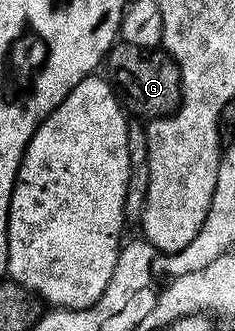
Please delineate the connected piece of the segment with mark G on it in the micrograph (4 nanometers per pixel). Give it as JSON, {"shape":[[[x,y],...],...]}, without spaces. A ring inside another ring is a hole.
{"shape":[[[115,42],[104,60],[104,71],[109,82],[116,88],[121,102],[131,112],[134,110],[136,114],[143,115],[143,117],[138,116],[143,120],[149,121],[173,115],[182,106],[180,69],[165,50]]]}

